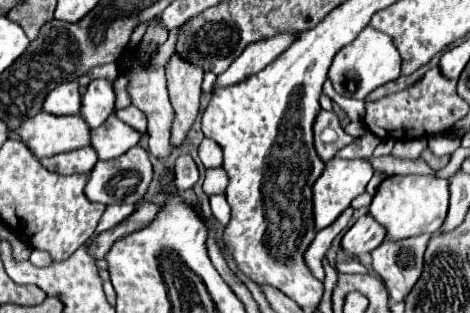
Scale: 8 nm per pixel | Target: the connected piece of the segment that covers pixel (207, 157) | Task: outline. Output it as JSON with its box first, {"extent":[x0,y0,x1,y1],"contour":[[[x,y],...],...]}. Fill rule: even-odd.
{"extent":[198,139,222,169],"contour":[[[204,139],[198,147],[198,157],[204,163],[206,169],[210,167],[222,167],[222,149],[212,141],[212,139]]]}

